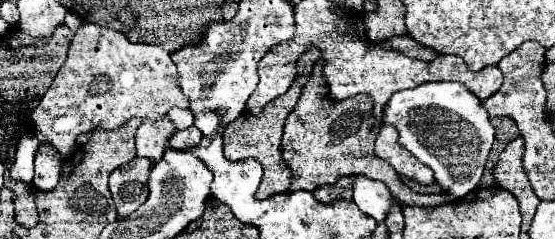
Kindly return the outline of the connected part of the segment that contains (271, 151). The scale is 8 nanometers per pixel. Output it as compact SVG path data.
M304 51L302 57L298 59L298 75L296 75L296 83L290 85L288 93L284 93L284 97L278 97L274 101L270 101L262 113L252 115L248 111L244 111L232 125L228 125L228 129L224 129L222 139L224 139L224 157L230 161L238 161L238 159L248 159L254 157L262 163L264 167L264 177L262 177L262 185L258 187L258 199L268 199L276 193L286 193L292 185L292 173L288 173L288 167L284 165L282 159L282 151L280 151L280 141L282 141L282 133L284 133L284 121L288 117L288 113L294 109L302 87L306 85L314 63L318 61L320 51Z

